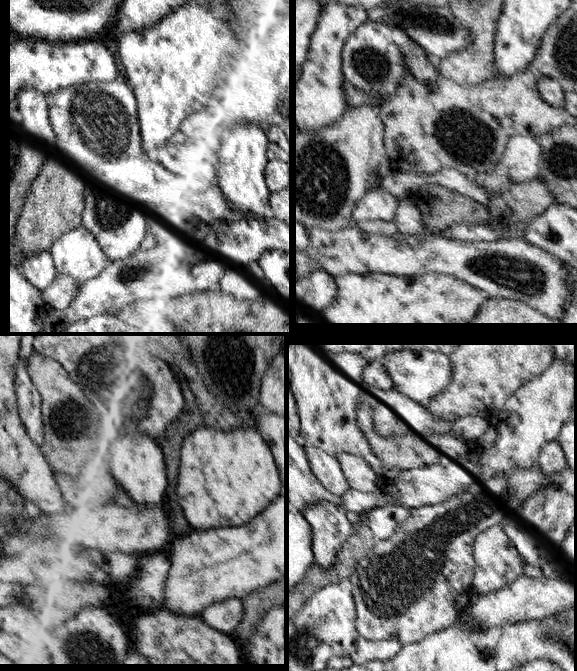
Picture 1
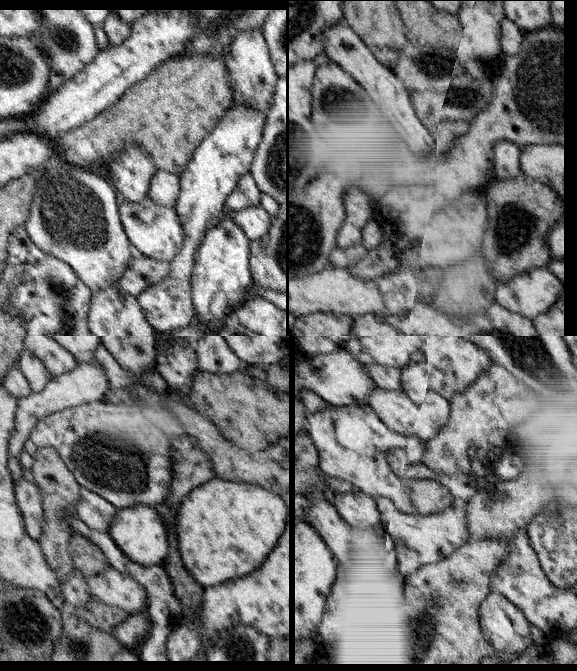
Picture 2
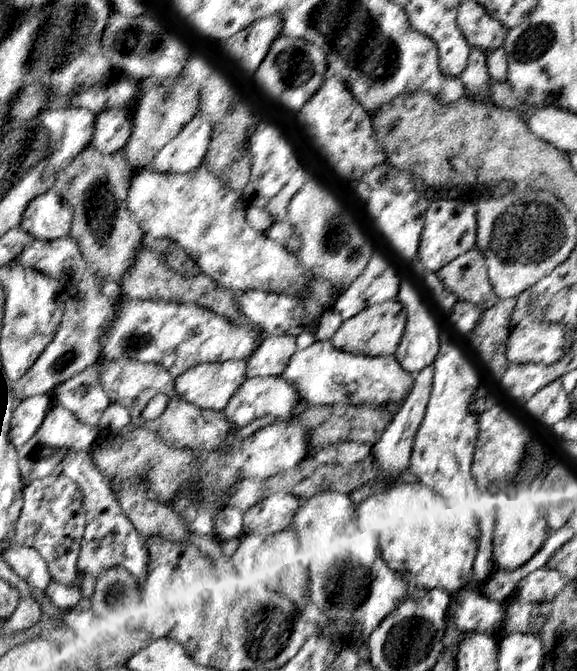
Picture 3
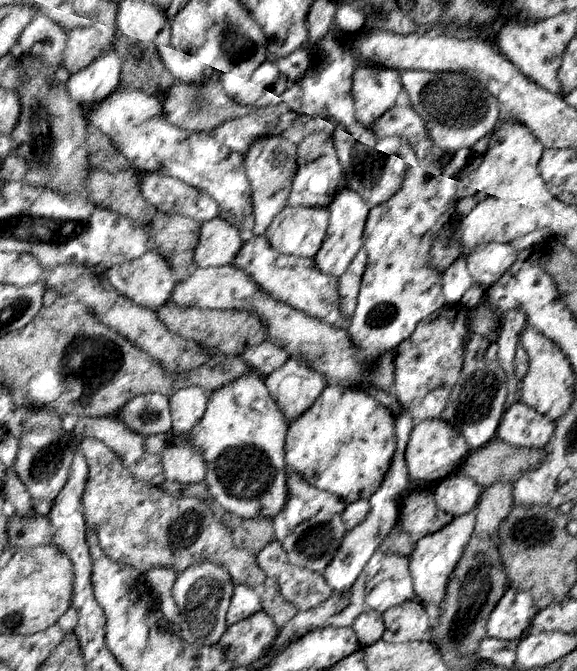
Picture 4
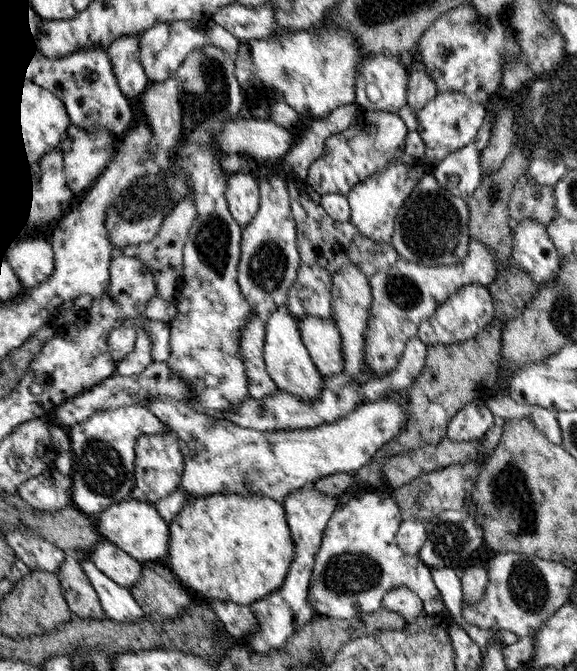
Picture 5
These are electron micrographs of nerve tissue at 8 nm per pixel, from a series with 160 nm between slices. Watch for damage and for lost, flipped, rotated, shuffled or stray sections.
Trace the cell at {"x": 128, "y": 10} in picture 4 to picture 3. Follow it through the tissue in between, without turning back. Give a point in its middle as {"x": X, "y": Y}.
{"x": 275, "y": 180}

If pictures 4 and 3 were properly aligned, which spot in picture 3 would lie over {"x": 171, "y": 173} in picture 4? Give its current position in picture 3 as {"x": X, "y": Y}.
{"x": 240, "y": 282}

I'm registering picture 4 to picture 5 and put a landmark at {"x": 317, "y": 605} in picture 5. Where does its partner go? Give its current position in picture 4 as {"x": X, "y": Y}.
{"x": 264, "y": 496}

